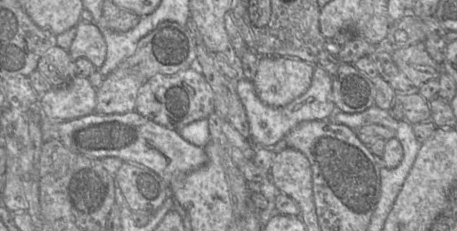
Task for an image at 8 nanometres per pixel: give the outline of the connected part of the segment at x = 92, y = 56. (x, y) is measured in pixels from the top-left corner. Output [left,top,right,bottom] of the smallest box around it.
[68,22,107,69]

